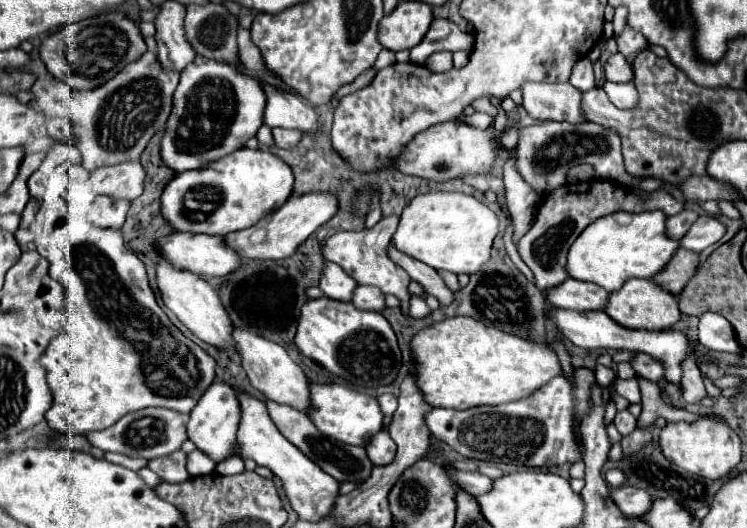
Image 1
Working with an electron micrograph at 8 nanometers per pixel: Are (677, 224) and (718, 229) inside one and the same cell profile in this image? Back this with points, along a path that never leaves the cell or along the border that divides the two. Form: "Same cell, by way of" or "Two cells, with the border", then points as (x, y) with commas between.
Two cells, with the border (679, 240), (682, 239), (684, 235), (687, 235), (689, 233), (689, 230), (692, 228), (692, 225), (698, 220), (698, 217), (700, 217), (700, 212)

